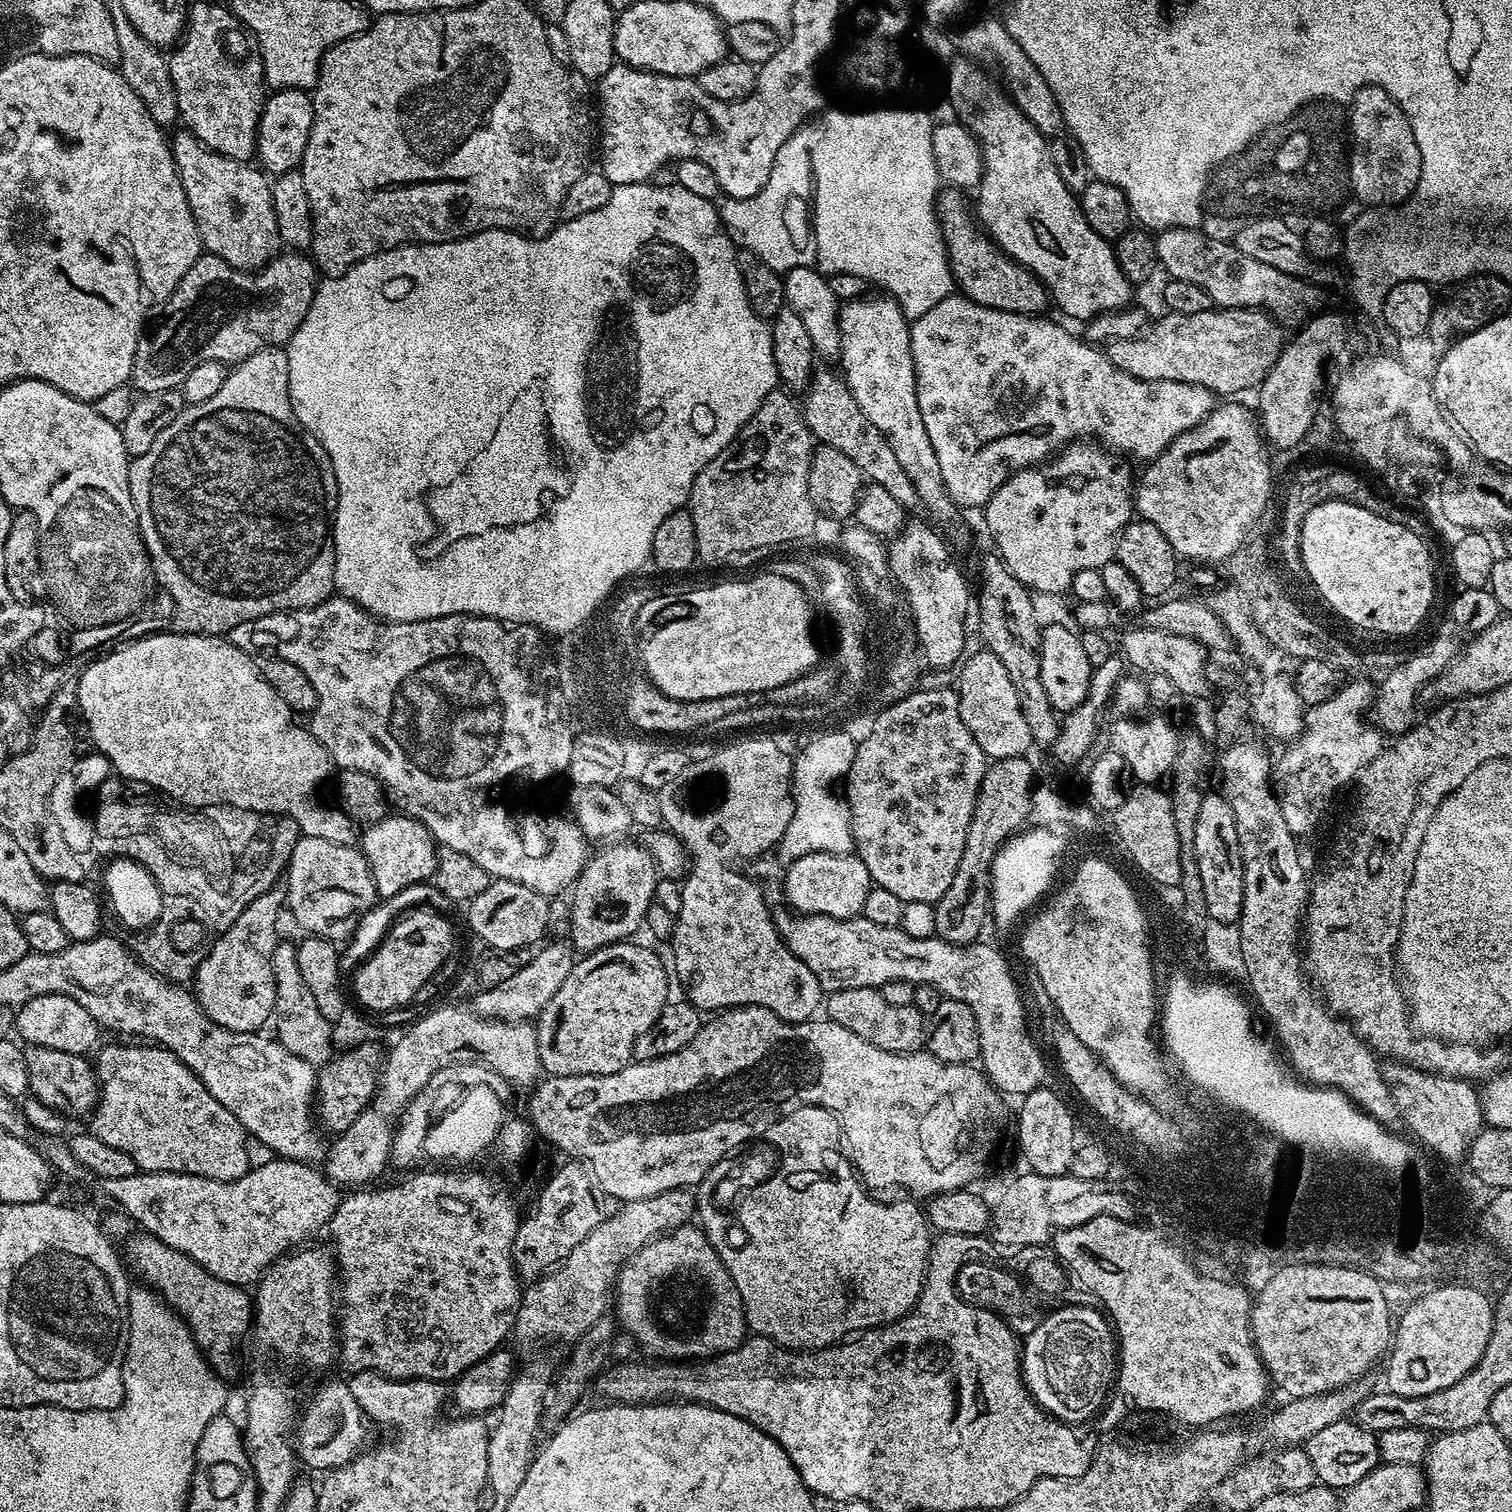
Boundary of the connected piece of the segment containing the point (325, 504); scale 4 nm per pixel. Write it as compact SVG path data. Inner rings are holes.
M283 347L263 348L240 361L229 371L222 390L206 402L189 404L182 414L154 438L146 454L135 457L128 465L128 485L140 521L140 536L148 548L157 585L168 591L176 607L179 631L185 634L228 634L231 628L251 625L259 616L298 608L313 608L333 595L336 586L336 547L332 541L332 522L336 519L336 479L334 466L326 450L304 429L292 412L288 393L288 353Z

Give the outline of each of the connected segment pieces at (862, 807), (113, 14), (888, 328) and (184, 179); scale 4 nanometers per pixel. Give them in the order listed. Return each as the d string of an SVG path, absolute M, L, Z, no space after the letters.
M956 688L948 692L927 692L927 694L910 694L902 697L896 704L888 708L881 708L875 713L876 721L868 732L868 737L862 739L856 745L854 762L850 766L846 777L846 803L848 816L852 820L852 847L855 855L866 866L873 885L888 890L904 904L910 902L926 902L935 905L954 879L954 872L958 868L958 862L962 859L963 846L966 844L967 831L970 830L971 816L975 814L976 796L979 794L979 786L987 771L990 760L985 756L982 746L974 742L974 734L966 730L966 722L962 722L960 713L960 694Z
M109 3L108 13L114 26L114 34L118 38L118 54L120 55L118 70L124 75L126 82L134 90L134 94L142 98L142 106L150 110L150 118L154 118L154 122L161 128L171 129L171 124L180 120L180 111L178 110L178 94L170 78L165 53L155 44L146 42L146 38L142 38L142 34L134 30L134 26L126 18L126 10L122 10L120 3Z
M868 294L841 303L838 364L841 364L842 379L854 394L854 402L862 406L862 414L866 414L866 418L882 430L886 442L890 442L890 450L894 450L902 470L906 470L910 482L914 482L914 490L918 490L923 509L932 512L931 519L937 525L948 527L949 537L960 536L964 532L964 524L960 521L962 512L942 482L942 469L938 466L934 446L930 446L930 434L926 434L922 410L918 410L916 375L908 333L910 321L895 300L884 294L876 295L880 296Z
M187 130L173 135L170 147L201 245L244 272L257 271L275 260L282 245L269 177L251 163L210 150Z

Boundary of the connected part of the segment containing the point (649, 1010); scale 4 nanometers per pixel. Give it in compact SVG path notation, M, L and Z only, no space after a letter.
M636 942L608 944L605 948L600 948L596 952L581 955L579 959L573 963L570 974L566 974L566 982L562 982L562 987L559 988L558 994L554 994L554 998L550 998L549 1004L540 1012L534 1027L536 1029L536 1037L538 1038L540 1067L548 1076L605 1076L606 1074L614 1074L618 1070L622 1070L633 1059L632 1051L634 1050L634 1042L638 1042L638 1038L642 1038L642 1034L646 1034L646 1030L650 1030L650 1026L654 1026L658 1014L662 1014L664 1005L669 1003L669 969L668 972L664 969L663 962L660 961L650 949L643 948L640 944L632 943Z

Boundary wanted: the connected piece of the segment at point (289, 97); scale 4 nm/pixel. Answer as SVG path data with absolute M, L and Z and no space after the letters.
M277 88L264 101L260 125L256 128L256 151L259 167L273 177L291 172L299 165L314 122L311 95L302 88Z

